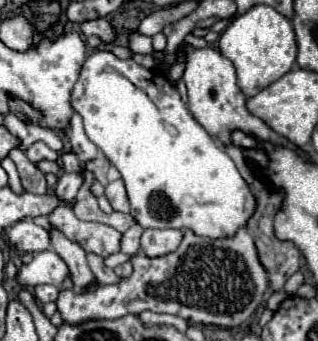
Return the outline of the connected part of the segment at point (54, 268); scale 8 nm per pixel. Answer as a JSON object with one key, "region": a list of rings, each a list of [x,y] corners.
{"region":[[[44,250],[34,254],[32,262],[22,264],[18,268],[16,282],[22,288],[34,288],[38,284],[60,286],[66,276],[68,276],[66,262],[54,250]]]}

